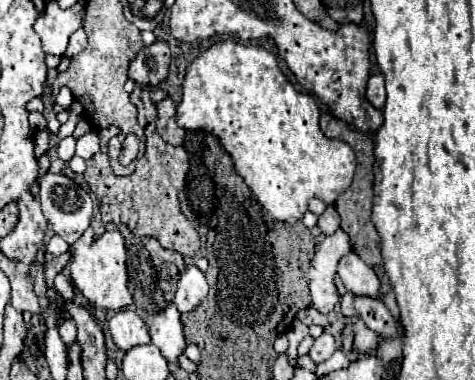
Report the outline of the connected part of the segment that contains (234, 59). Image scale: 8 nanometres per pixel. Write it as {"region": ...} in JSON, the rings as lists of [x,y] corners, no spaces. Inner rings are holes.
{"region":[[[227,39],[227,41],[219,41],[215,45],[211,45],[207,51],[203,51],[187,69],[187,75],[183,77],[183,99],[181,103],[177,105],[177,125],[183,127],[183,129],[203,129],[203,131],[209,131],[213,133],[221,145],[225,147],[225,151],[231,155],[233,159],[233,165],[237,169],[237,173],[243,177],[243,181],[249,185],[249,189],[253,191],[253,195],[257,197],[257,201],[271,213],[273,219],[277,221],[285,221],[285,223],[295,223],[299,221],[305,213],[307,213],[307,203],[309,199],[313,197],[319,197],[323,199],[327,205],[335,203],[335,199],[347,191],[347,187],[351,185],[351,179],[353,179],[353,173],[355,173],[355,153],[353,149],[345,143],[345,141],[331,141],[329,137],[323,135],[321,127],[319,127],[319,109],[317,109],[317,103],[311,95],[303,95],[299,93],[289,81],[287,77],[283,75],[283,71],[279,69],[279,63],[277,63],[277,57],[271,55],[269,51],[265,51],[263,47],[259,45],[243,45],[239,41],[233,41],[233,39]]]}

